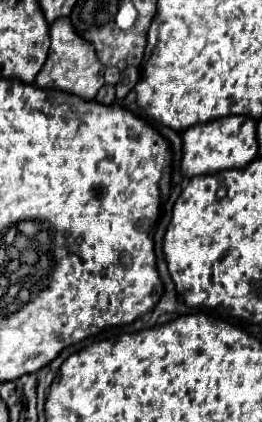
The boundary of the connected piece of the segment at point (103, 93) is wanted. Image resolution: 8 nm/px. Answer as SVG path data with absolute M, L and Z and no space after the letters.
M104 85L104 87L98 91L96 101L102 103L102 105L110 105L110 103L114 101L114 97L116 97L116 85Z

